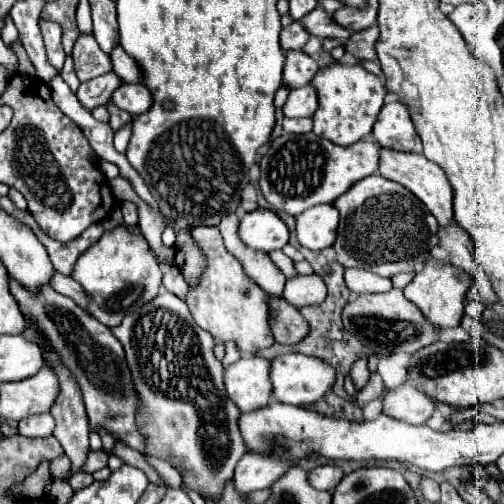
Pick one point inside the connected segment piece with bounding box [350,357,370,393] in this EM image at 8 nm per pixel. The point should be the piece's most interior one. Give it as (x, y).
(359, 374)

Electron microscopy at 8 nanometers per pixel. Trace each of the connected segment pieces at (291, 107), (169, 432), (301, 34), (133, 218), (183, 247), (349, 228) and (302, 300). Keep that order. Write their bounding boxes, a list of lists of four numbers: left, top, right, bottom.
[[282,85,318,117],[112,293,246,497],[280,21,310,51],[120,201,138,225],[170,223,206,285],[332,175,438,277],[284,275,326,309]]

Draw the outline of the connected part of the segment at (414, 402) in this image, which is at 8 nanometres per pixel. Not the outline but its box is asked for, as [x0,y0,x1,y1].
[382,383,434,425]

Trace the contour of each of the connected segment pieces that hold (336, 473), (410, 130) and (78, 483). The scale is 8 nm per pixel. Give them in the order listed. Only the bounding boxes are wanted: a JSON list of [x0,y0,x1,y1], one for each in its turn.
[[310,463,344,491],[372,101,422,153],[68,472,94,490]]

